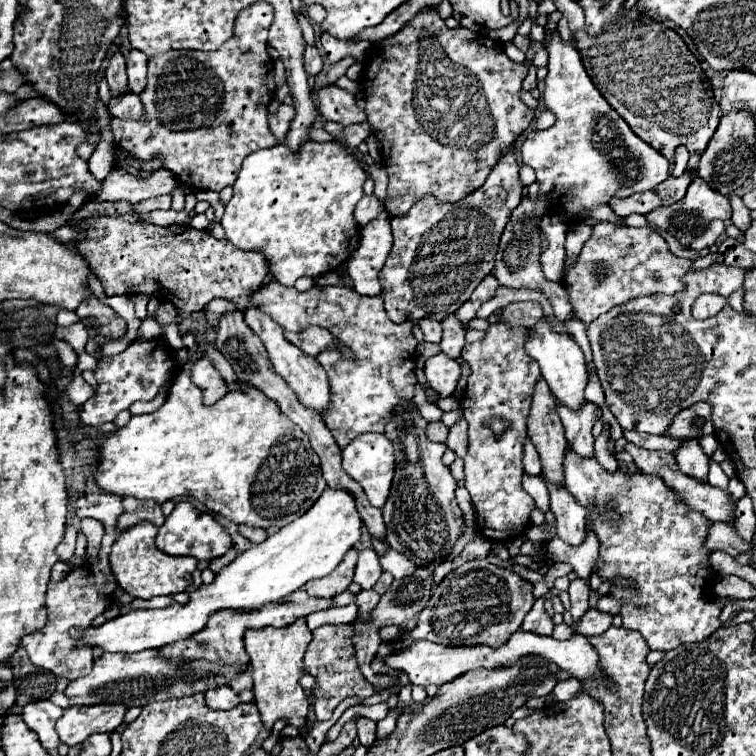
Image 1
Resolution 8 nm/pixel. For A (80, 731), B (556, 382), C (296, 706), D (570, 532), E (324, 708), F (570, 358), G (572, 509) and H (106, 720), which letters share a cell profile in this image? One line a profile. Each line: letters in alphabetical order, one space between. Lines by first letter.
A H
B F
C
D G
E

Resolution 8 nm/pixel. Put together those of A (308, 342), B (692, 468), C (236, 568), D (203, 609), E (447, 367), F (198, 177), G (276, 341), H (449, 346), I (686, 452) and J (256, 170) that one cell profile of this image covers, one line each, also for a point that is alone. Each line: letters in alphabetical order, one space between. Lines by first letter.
A
B I
C D
E
F
G
H
J

